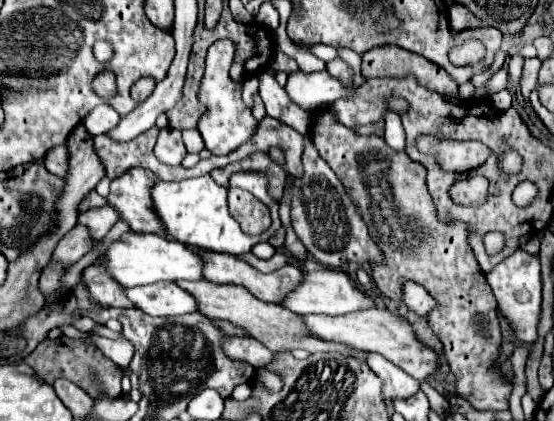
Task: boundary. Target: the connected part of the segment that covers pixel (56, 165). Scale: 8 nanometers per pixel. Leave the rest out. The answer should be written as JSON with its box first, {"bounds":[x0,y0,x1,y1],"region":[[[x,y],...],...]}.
{"bounds":[44,146,66,178],"region":[[[56,146],[56,148],[48,150],[48,154],[44,156],[44,166],[46,166],[46,170],[50,170],[52,174],[62,178],[66,174],[66,148]]]}

